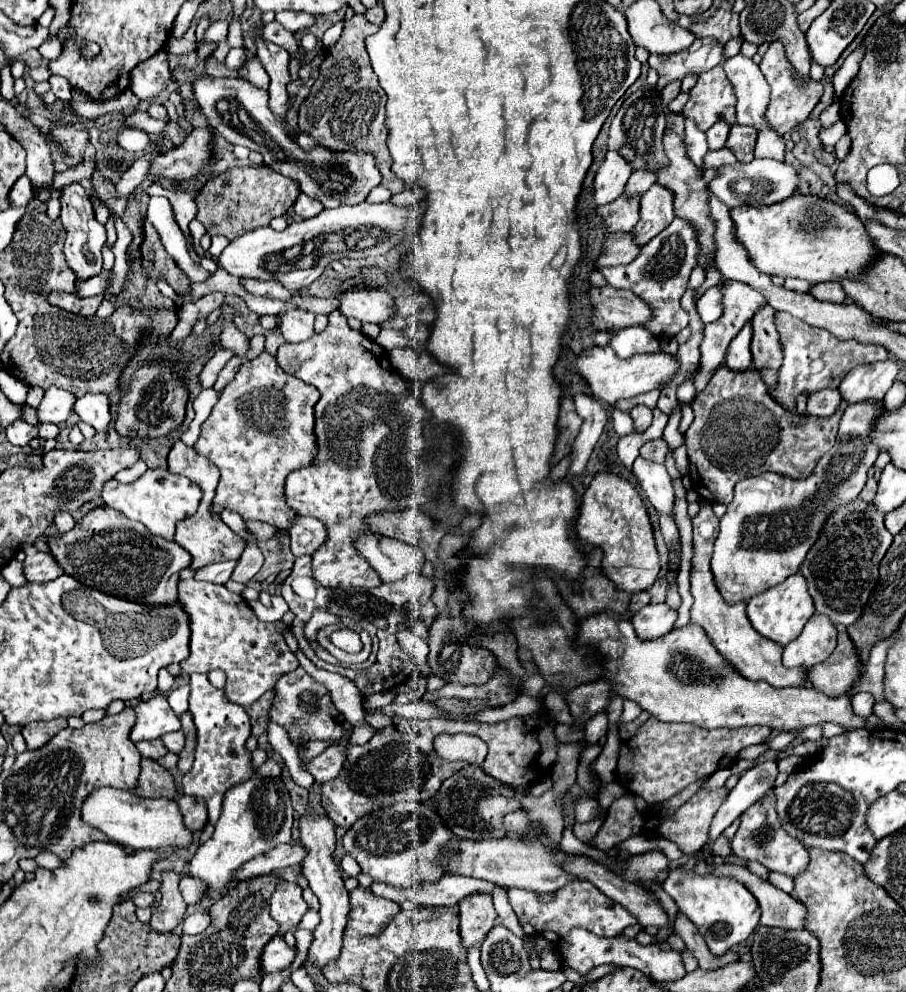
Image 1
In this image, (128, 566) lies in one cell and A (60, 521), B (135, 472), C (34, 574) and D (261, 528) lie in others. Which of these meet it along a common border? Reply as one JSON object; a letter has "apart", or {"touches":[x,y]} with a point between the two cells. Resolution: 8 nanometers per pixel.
{"A":{"touches":[66,531]},"B":"apart","C":{"touches":[57,562]},"D":"apart"}

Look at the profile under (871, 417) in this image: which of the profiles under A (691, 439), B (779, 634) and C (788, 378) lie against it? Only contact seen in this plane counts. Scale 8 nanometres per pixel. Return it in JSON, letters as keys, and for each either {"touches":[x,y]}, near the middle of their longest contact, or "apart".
{"A":{"touches":[789,476]},"B":{"touches":[772,586]},"C":"apart"}

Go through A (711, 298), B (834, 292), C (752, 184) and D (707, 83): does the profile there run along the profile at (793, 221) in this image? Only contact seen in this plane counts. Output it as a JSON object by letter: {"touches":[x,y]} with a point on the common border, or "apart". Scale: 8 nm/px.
{"A":"apart","B":{"touches":[825,282]},"C":{"touches":[764,204]},"D":"apart"}

